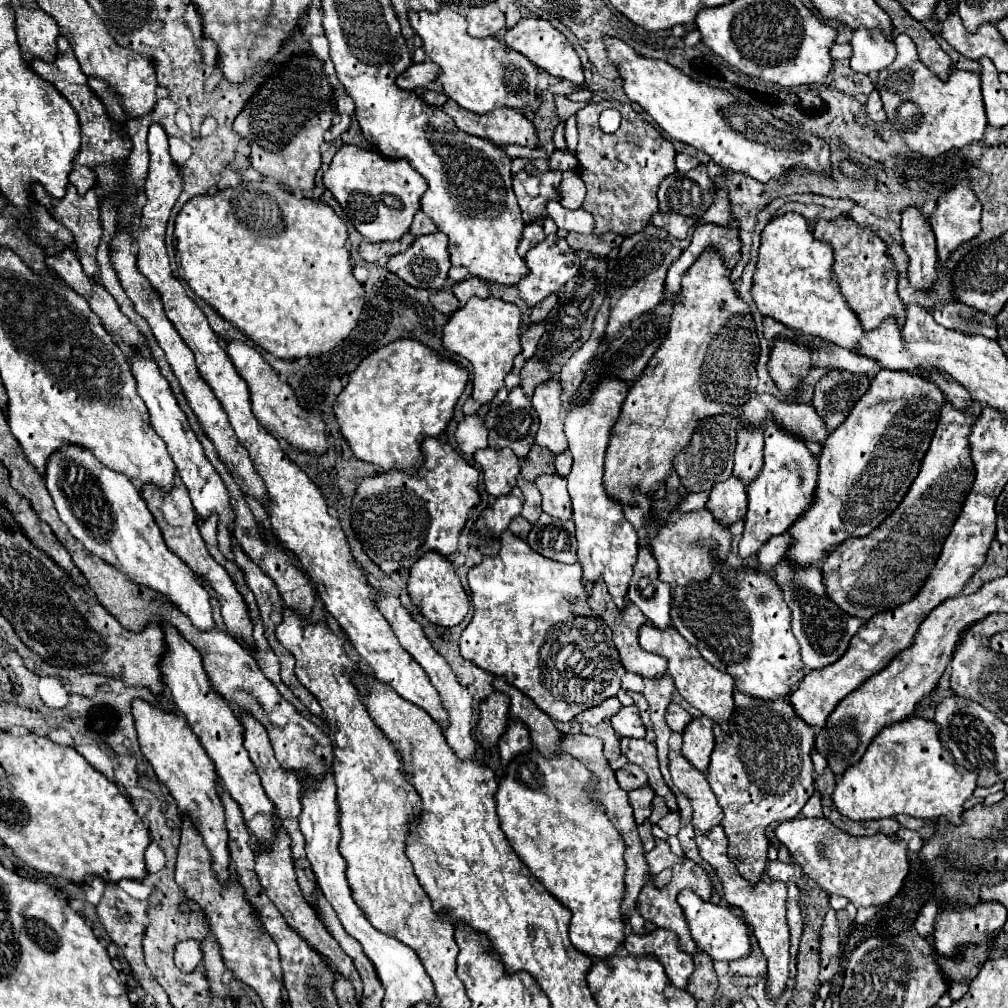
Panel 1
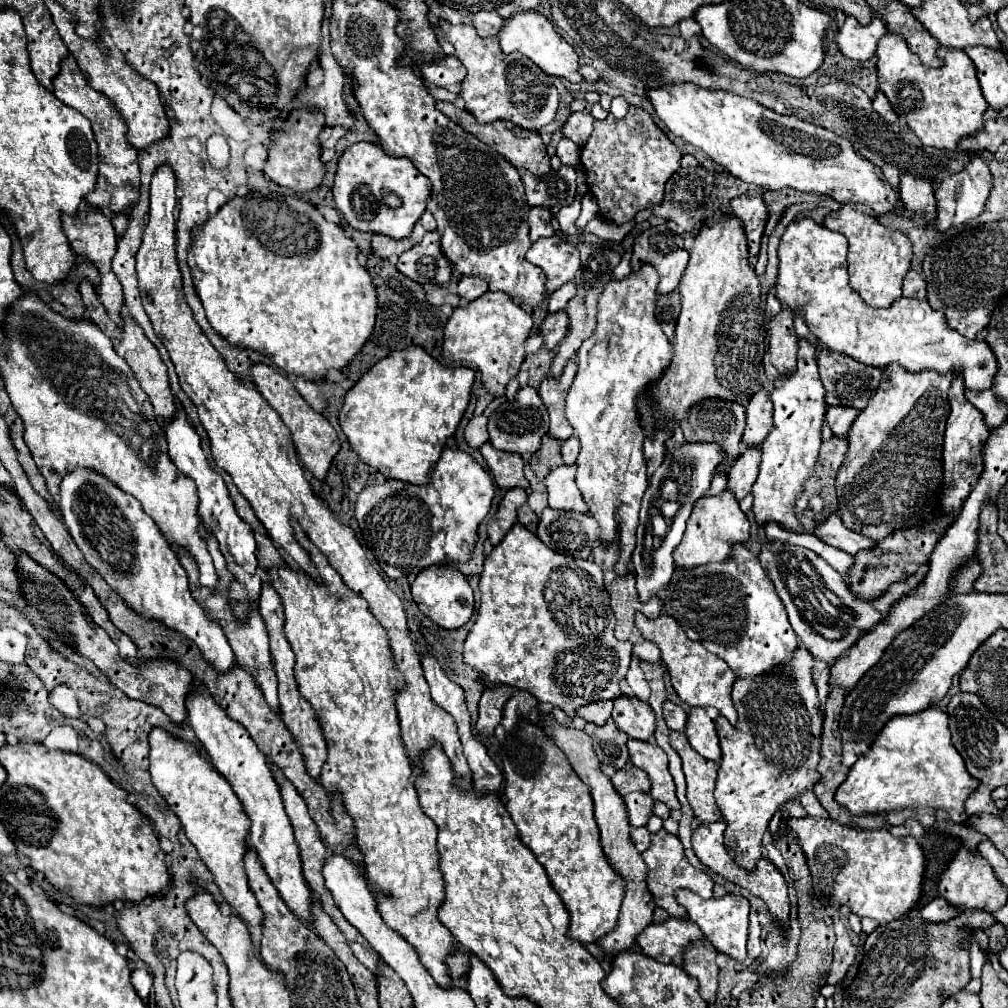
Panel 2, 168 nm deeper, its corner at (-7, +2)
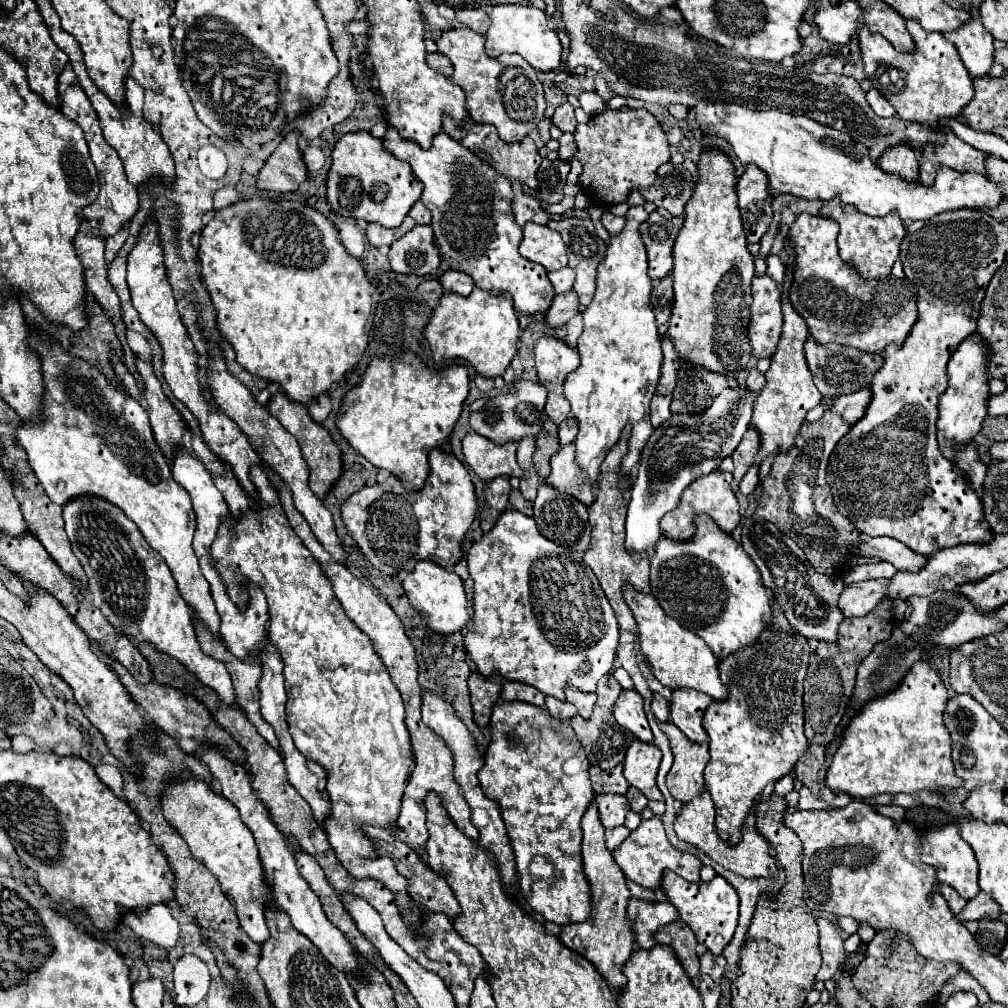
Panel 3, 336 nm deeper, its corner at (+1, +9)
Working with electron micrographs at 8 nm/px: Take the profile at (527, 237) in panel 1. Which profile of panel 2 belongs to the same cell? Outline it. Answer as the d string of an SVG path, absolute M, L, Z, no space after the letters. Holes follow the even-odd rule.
M535 206L529 212L529 236L531 242L537 242L543 236L553 236L555 230L551 226L551 212L545 206Z

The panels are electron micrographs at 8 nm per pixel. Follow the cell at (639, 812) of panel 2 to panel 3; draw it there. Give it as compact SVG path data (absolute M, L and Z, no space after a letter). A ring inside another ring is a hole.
M597 795L597 805L599 805L599 815L603 819L603 825L609 827L619 827L625 821L625 815L631 811L629 799L625 795Z

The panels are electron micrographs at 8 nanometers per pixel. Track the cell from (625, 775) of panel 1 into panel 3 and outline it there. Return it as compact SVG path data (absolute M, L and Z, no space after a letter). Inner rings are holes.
M617 765L609 771L603 771L601 767L591 767L589 769L591 773L591 781L593 781L593 791L599 795L599 793L627 793L629 789L629 783L627 779L623 777L623 767Z

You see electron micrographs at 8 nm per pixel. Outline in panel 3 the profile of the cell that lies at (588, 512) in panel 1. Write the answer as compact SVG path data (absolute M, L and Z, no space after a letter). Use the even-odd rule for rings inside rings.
M631 207L625 217L625 229L611 237L607 255L597 269L595 297L583 311L585 329L577 343L581 365L567 375L563 385L565 399L571 405L571 415L579 423L575 461L593 487L599 485L605 455L621 439L621 431L627 423L631 423L631 437L629 451L621 463L621 479L631 479L643 445L653 433L653 425L649 423L651 397L663 361L661 337L655 325L655 315L649 307L653 285L647 275L647 253L639 237L639 223L647 219L647 211L643 207Z

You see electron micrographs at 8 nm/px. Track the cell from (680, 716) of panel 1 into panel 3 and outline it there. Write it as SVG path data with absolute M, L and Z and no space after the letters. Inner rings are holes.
M659 693L653 695L651 709L653 709L653 715L655 715L659 721L669 721L669 717L671 717L671 713L669 713L669 701L667 701L663 695L659 695Z

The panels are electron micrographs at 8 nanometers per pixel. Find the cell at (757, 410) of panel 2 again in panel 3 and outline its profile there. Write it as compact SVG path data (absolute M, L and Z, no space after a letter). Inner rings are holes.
M751 369L749 377L747 377L747 389L757 393L763 389L763 385L765 385L765 375L761 375L757 369Z

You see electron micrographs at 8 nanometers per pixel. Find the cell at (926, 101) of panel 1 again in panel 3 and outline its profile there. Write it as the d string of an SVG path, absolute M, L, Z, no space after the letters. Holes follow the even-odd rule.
M907 21L907 29L917 45L915 53L897 53L883 35L871 33L867 27L859 31L865 75L873 87L895 107L901 119L939 129L943 119L957 117L973 99L973 81L971 75L967 75L955 45L949 43L941 33L923 31L915 21Z

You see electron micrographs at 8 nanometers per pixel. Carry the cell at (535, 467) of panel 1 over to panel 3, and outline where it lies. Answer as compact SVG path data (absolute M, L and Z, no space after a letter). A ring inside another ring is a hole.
M547 421L539 435L535 437L535 443L537 443L537 449L533 453L533 467L535 471L541 475L541 477L547 477L549 475L549 459L551 455L555 455L559 451L559 441L557 441L557 425Z

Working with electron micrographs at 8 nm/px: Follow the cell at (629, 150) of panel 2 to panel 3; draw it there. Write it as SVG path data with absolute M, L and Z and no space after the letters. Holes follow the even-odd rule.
M605 109L587 123L577 125L575 143L579 147L575 159L583 165L581 189L591 203L601 207L623 203L633 189L649 189L655 183L659 165L669 161L669 141L647 109Z

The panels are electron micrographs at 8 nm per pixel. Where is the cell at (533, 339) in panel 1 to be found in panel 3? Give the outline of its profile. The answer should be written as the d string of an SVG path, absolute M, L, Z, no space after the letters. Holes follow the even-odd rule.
M569 291L567 295L555 295L545 313L545 323L549 327L563 327L573 315L577 315L577 305L575 291Z

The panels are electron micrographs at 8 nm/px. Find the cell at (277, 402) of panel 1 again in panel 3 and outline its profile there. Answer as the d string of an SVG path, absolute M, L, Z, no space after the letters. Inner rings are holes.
M283 391L275 393L269 399L267 409L297 439L301 453L303 453L303 459L307 461L307 467L309 467L309 487L319 499L323 499L327 495L327 491L333 487L333 483L337 481L337 477L341 475L341 451L339 451L339 447L333 443L329 431L309 417L307 407L303 403L291 401Z

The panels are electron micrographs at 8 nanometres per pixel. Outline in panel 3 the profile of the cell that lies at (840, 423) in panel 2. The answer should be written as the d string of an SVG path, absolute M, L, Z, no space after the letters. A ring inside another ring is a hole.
M865 387L863 391L855 393L855 395L845 395L845 397L835 397L831 405L827 405L827 409L839 413L849 425L855 425L857 419L861 419L863 411L867 409L867 401L871 401L869 389Z

